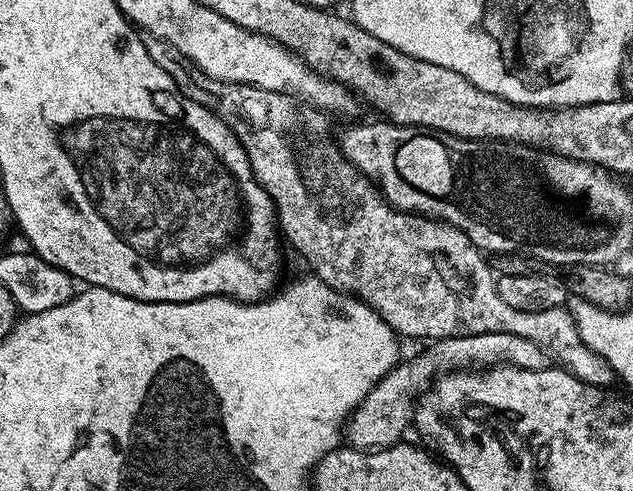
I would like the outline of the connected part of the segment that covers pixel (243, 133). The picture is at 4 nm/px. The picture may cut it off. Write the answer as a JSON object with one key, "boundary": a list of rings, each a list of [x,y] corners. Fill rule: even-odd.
{"boundary":[[[147,36],[145,42],[146,50],[150,58],[152,58],[161,69],[168,71],[168,75],[178,84],[178,88],[183,91],[188,91],[188,96],[190,96],[193,101],[213,111],[236,135],[236,139],[242,144],[244,151],[248,155],[248,163],[252,167],[255,179],[262,184],[262,189],[269,195],[270,200],[274,202],[276,221],[280,226],[281,236],[285,238],[285,240],[287,237],[287,239],[290,240],[291,247],[310,264],[309,272],[313,274],[313,276],[319,277],[320,280],[324,283],[328,283],[333,289],[341,289],[343,292],[354,294],[355,297],[359,297],[361,301],[372,306],[372,308],[392,326],[399,338],[427,337],[425,340],[431,343],[444,340],[446,337],[483,335],[484,332],[507,332],[511,335],[520,335],[522,339],[528,339],[538,344],[546,353],[550,354],[551,358],[553,358],[561,368],[572,374],[576,379],[583,381],[584,384],[597,385],[599,387],[613,386],[613,381],[616,381],[616,374],[613,367],[611,367],[600,354],[596,351],[592,351],[592,347],[588,347],[588,343],[584,343],[584,339],[580,339],[578,328],[574,322],[574,317],[570,314],[569,308],[559,307],[557,309],[549,309],[548,311],[532,311],[529,313],[528,311],[520,311],[516,307],[504,303],[504,299],[500,299],[500,295],[498,294],[496,274],[494,270],[491,269],[490,262],[484,256],[482,250],[475,247],[472,243],[472,239],[468,239],[468,235],[464,231],[452,227],[446,221],[441,221],[432,216],[420,213],[405,213],[390,206],[381,191],[378,190],[377,185],[369,181],[355,165],[348,163],[345,157],[342,156],[339,142],[335,140],[335,138],[334,141],[330,138],[331,118],[323,113],[322,110],[316,109],[313,105],[308,105],[304,101],[299,101],[297,97],[290,97],[287,93],[264,91],[255,85],[237,85],[236,83],[228,83],[227,81],[213,81],[210,77],[201,75],[195,76],[196,79],[193,81],[193,79],[182,70],[184,59],[180,55],[180,51],[176,51],[176,47],[172,47],[168,43],[164,43],[160,39],[156,39],[152,36]]]}

